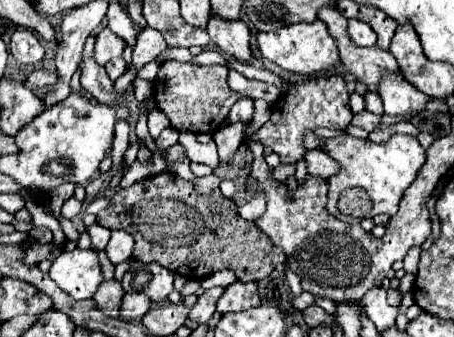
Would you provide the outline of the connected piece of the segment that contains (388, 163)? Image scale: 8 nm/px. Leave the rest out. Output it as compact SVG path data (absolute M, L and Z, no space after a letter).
M393 134L383 144L375 144L371 140L359 140L353 136L337 136L337 138L327 138L321 150L325 150L333 160L339 162L339 172L329 178L327 210L335 218L347 220L347 222L351 222L353 218L343 216L337 208L337 200L343 190L357 186L369 194L372 210L367 212L367 218L373 218L379 214L393 216L397 212L401 194L413 182L421 164L425 164L425 150L421 148L419 140L415 136L405 136L405 134Z

